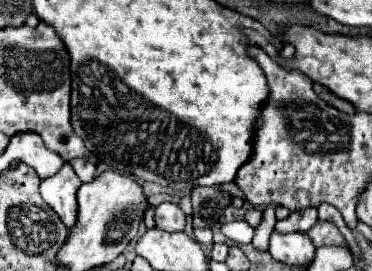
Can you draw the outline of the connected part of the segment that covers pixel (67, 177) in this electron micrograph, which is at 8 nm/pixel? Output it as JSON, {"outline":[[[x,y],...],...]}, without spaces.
{"outline":[[[64,164],[62,170],[54,178],[46,178],[40,184],[40,194],[46,200],[48,206],[60,216],[60,220],[66,224],[68,230],[74,228],[76,224],[76,192],[82,186],[78,176],[74,174],[70,164]]]}

